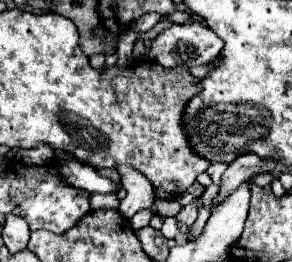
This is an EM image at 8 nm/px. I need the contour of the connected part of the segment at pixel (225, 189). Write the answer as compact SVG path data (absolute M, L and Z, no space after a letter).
M253 152L245 154L245 156L237 156L237 160L233 160L229 164L229 168L223 172L223 182L219 184L219 196L213 204L213 208L217 206L217 202L221 202L225 196L229 196L229 192L233 192L241 182L249 180L253 174L257 172L265 172L265 168L273 168L273 164L263 164L261 158Z

